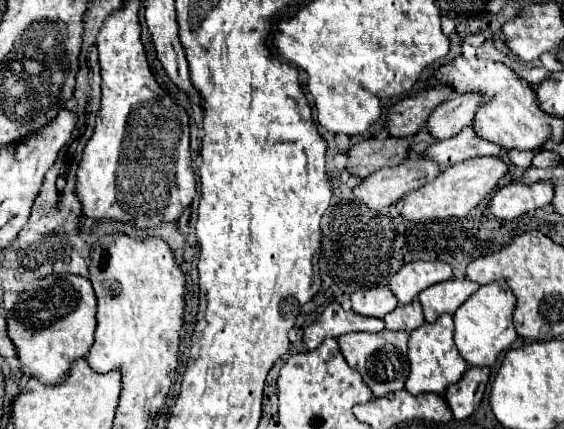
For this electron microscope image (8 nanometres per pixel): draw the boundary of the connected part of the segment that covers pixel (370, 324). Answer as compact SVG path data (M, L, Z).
M333 302L323 310L323 314L315 320L315 324L305 328L303 342L307 344L309 350L313 350L327 336L339 338L347 332L379 332L383 328L385 328L385 322L381 318L355 314L353 310L343 310L339 304Z

